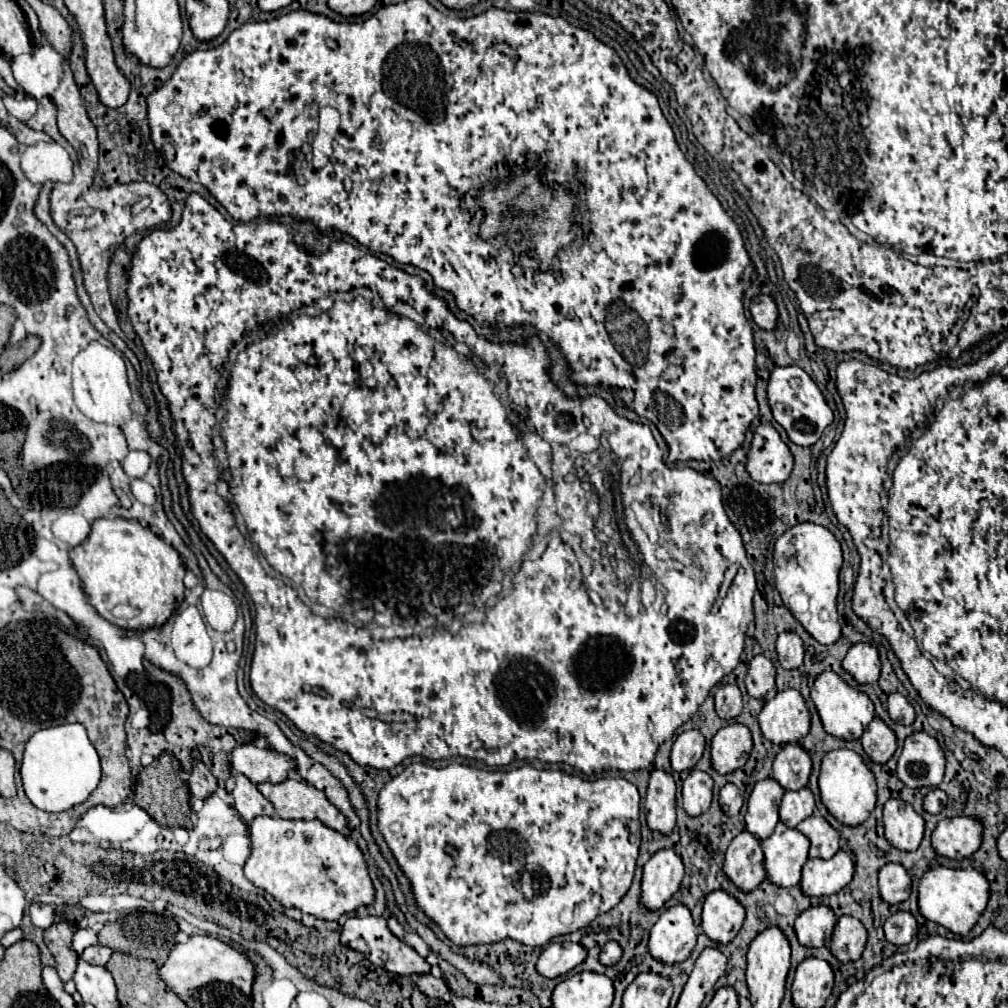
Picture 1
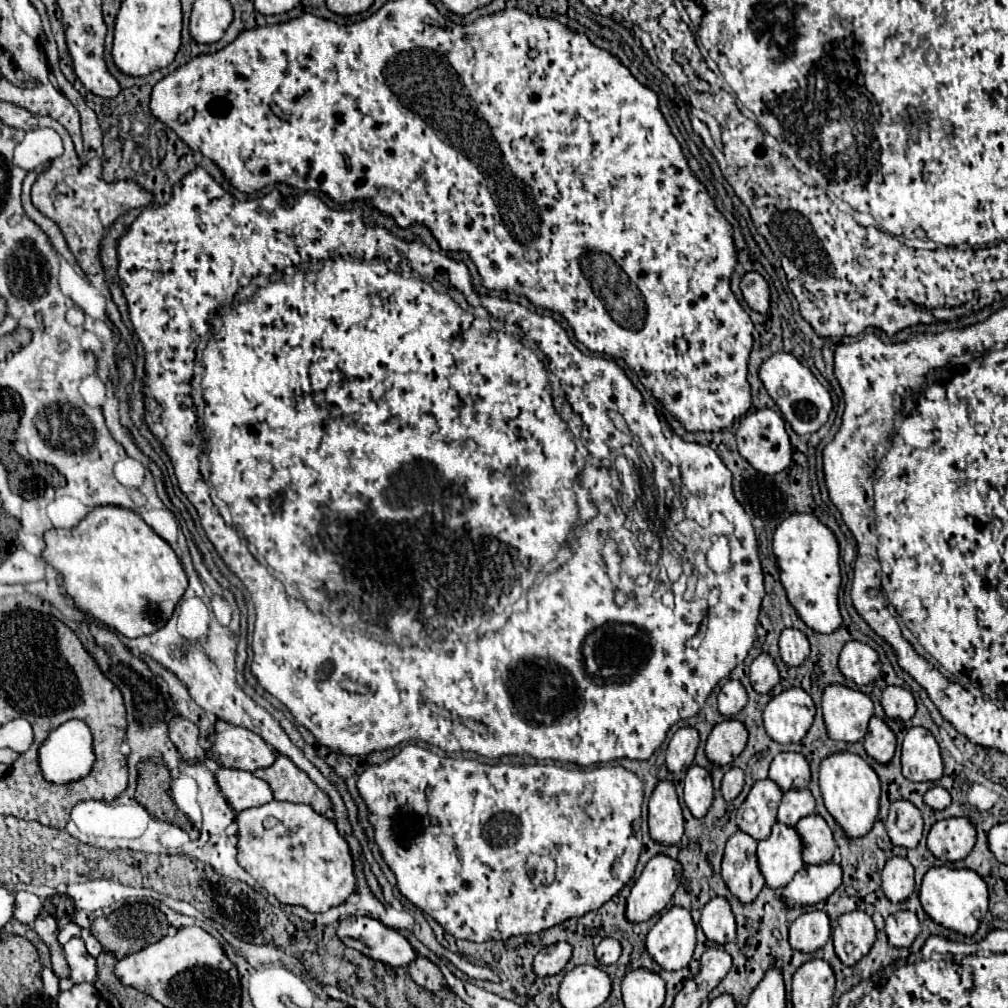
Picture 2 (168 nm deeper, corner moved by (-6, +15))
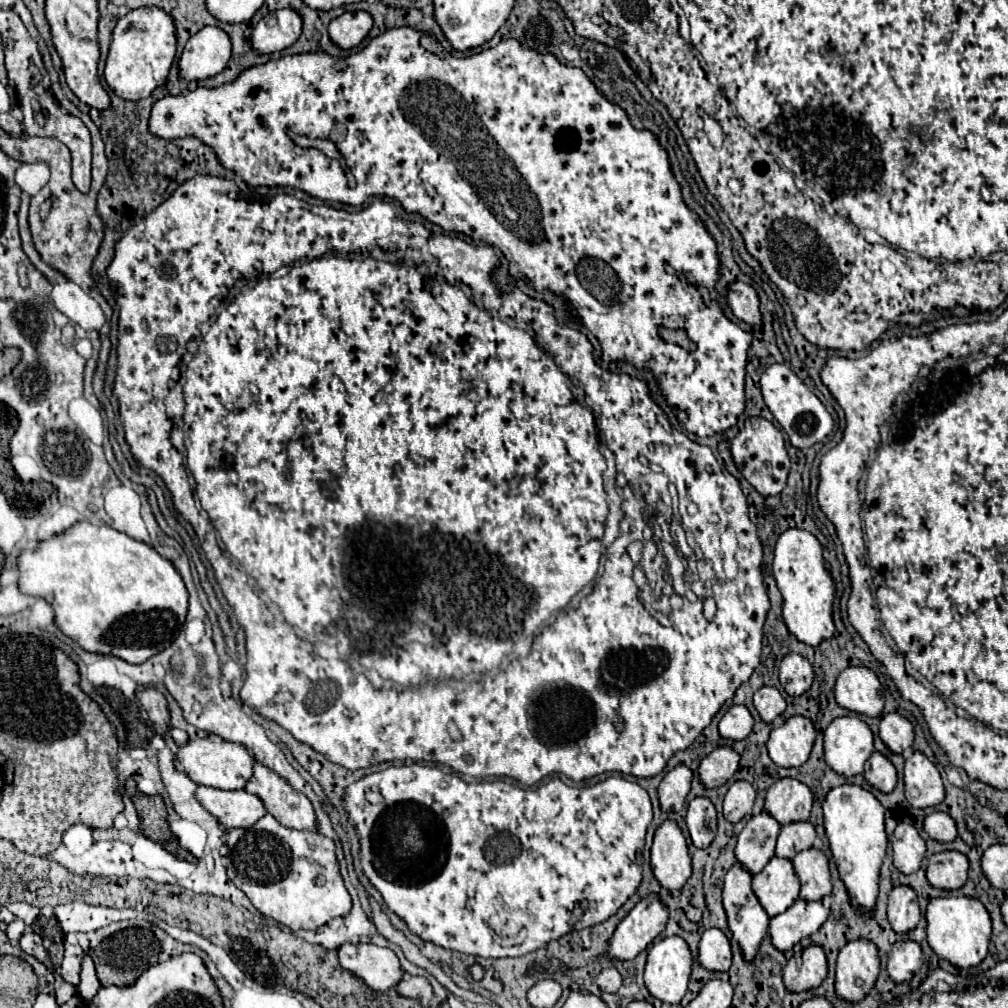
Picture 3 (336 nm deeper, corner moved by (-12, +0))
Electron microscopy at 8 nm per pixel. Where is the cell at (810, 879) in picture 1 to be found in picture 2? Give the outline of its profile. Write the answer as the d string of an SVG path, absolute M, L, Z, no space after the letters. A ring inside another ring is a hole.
M804 865L794 879L782 889L782 897L788 905L814 905L832 895L842 885L842 865Z

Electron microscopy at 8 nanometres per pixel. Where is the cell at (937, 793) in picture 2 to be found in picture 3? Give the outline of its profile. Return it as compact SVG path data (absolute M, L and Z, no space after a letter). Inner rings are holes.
M932 812L924 820L924 832L938 842L952 842L956 838L956 824L946 812Z

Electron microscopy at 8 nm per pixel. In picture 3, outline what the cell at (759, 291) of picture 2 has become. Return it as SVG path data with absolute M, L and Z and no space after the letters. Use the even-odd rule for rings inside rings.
M732 282L726 292L726 304L736 318L748 324L760 324L760 300L752 286L744 282Z

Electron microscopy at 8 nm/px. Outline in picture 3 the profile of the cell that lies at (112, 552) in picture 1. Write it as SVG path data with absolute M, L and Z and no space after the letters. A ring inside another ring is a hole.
M76 522L62 534L42 540L30 550L22 550L16 558L16 568L20 572L20 592L44 598L54 608L54 622L62 634L78 642L86 652L114 656L128 664L142 664L176 640L186 618L188 592L172 562L162 558L144 542L138 542L106 524Z

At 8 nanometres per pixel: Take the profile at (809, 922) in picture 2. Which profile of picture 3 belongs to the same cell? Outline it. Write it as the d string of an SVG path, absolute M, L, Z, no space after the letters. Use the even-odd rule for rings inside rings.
M808 946L796 952L784 968L784 986L788 992L806 992L818 988L826 978L826 954L820 946Z

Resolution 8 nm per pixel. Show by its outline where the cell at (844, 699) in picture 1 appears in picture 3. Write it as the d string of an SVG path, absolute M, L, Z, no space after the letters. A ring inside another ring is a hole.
M856 714L836 718L824 730L824 760L844 778L862 774L864 762L872 752L872 732Z

